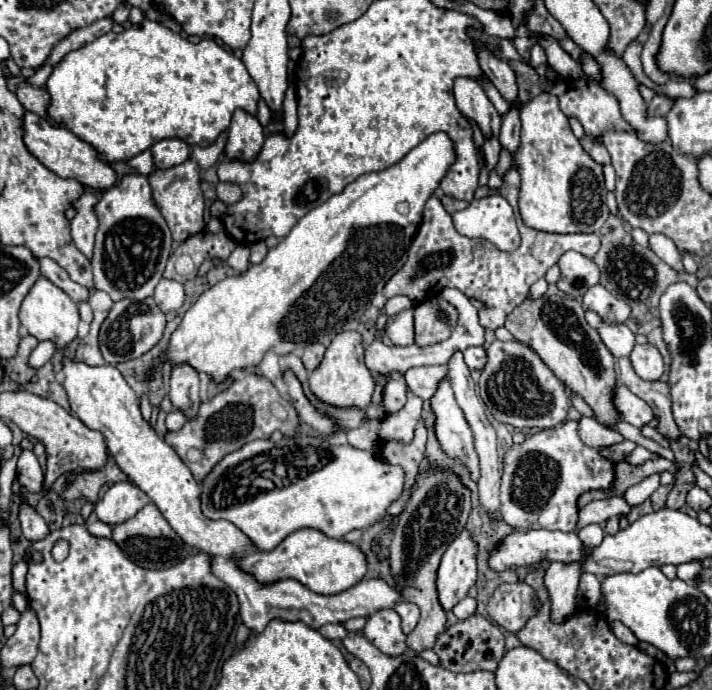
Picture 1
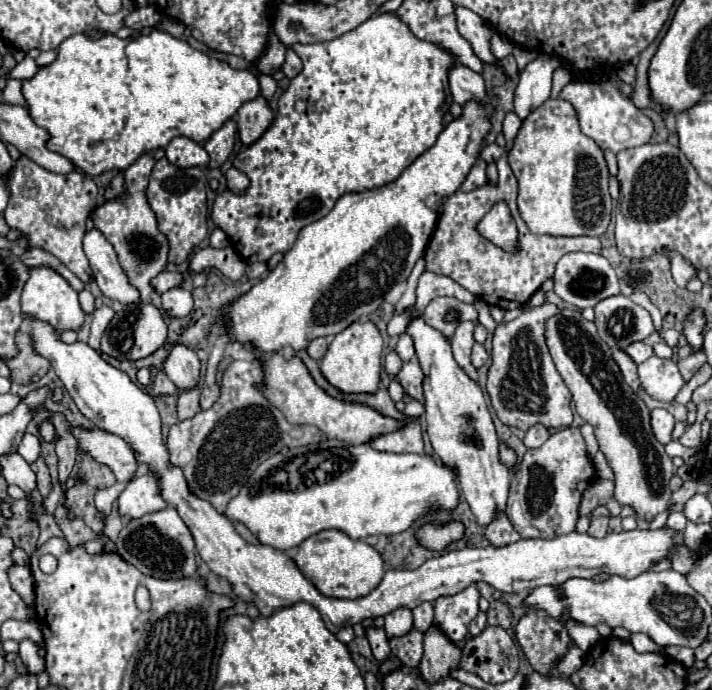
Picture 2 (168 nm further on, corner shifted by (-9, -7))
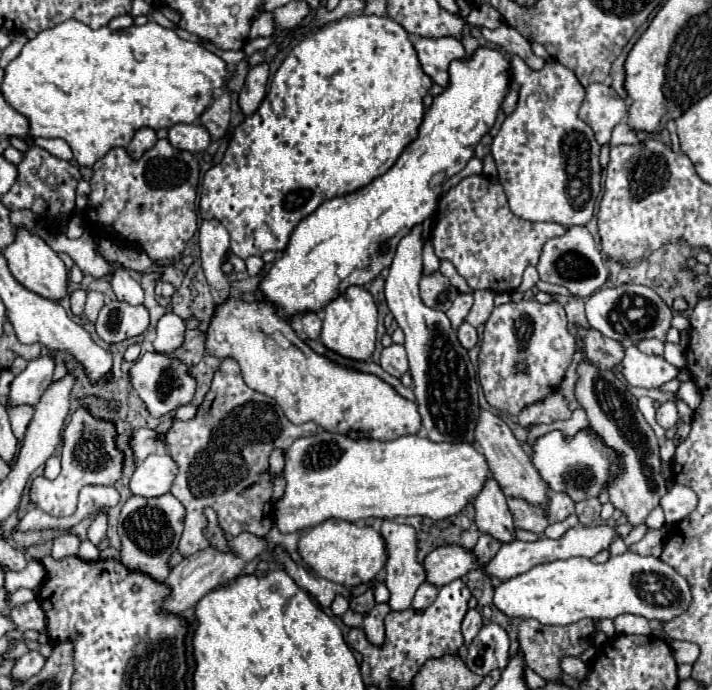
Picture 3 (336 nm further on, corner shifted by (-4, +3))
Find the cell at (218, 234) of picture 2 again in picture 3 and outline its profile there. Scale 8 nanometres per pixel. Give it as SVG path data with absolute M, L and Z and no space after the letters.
M203 220L199 228L199 248L205 278L211 282L213 290L217 290L217 296L223 296L223 300L227 300L231 286L223 276L221 258L229 250L229 232L219 220Z

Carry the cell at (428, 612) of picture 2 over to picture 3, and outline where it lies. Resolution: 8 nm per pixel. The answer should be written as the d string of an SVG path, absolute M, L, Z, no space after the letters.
M421 584L419 588L417 588L417 592L415 592L415 598L413 598L413 608L415 610L425 610L425 608L429 608L431 604L433 604L433 600L435 600L435 596L437 596L437 588L435 586L431 586L431 584Z

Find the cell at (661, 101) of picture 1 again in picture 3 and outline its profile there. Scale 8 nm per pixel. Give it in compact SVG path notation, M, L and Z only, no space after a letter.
M589 84L585 88L585 100L581 104L579 118L593 128L601 146L609 144L613 128L623 120L623 100L611 86Z

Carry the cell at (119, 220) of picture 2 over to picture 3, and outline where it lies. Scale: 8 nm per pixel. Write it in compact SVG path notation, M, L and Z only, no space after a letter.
M141 128L141 130L133 136L133 140L129 142L127 152L129 152L129 156L131 156L133 160L139 160L139 158L143 156L143 152L147 152L155 142L157 142L155 132L153 132L151 128Z

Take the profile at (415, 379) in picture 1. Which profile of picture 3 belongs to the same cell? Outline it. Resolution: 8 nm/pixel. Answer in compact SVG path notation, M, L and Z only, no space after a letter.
M391 344L389 348L383 348L381 352L381 368L389 372L395 378L401 378L409 366L407 366L407 354L401 344Z

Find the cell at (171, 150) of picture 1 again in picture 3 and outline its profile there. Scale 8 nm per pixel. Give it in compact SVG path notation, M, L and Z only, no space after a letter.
M175 124L169 128L169 142L173 148L187 152L201 152L209 146L209 132L195 124Z

